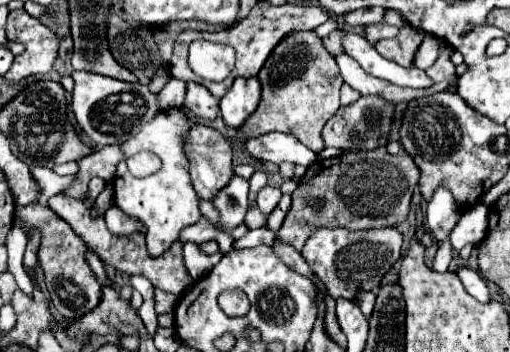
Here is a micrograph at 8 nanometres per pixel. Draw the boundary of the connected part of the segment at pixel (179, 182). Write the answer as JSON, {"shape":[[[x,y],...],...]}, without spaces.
{"shape":[[[165,110],[155,116],[147,126],[139,130],[139,134],[131,136],[127,142],[121,144],[125,156],[133,156],[137,152],[149,150],[157,154],[163,162],[161,170],[147,178],[135,178],[127,170],[125,162],[119,162],[117,174],[115,174],[115,190],[113,190],[113,202],[119,210],[123,210],[127,216],[133,216],[141,220],[147,226],[147,250],[151,256],[163,254],[179,236],[179,230],[183,226],[195,224],[201,216],[197,202],[199,196],[195,194],[189,178],[189,162],[183,154],[183,136],[189,130],[189,120],[179,110]]]}

